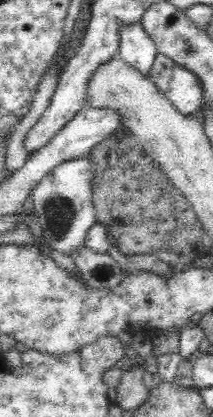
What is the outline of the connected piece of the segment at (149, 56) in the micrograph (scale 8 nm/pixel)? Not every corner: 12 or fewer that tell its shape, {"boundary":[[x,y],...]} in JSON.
{"boundary":[[142,25],[121,33],[121,59],[151,81],[158,55]]}

